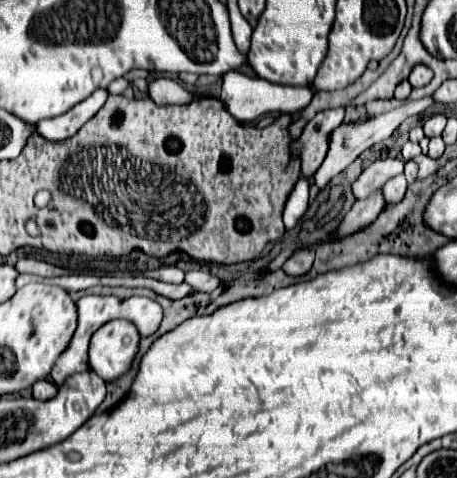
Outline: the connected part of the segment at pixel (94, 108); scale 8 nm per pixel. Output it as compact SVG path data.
M98 89L85 101L77 103L71 111L55 117L55 119L43 119L39 125L35 125L35 131L45 137L47 141L65 141L73 137L97 111L103 107L108 97L105 89Z

